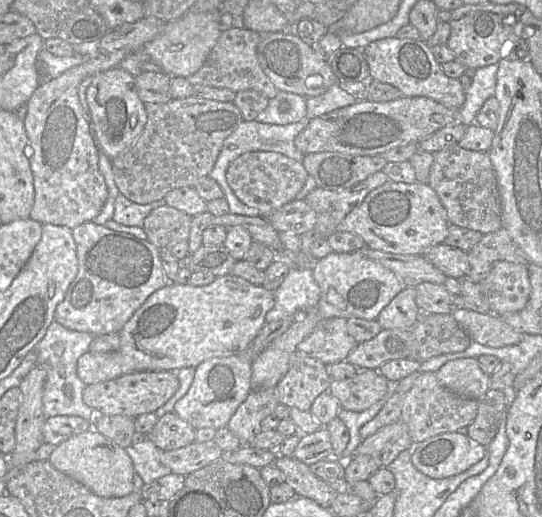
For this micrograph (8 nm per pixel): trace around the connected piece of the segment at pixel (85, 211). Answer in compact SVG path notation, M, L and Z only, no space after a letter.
M131 52L90 53L85 61L58 77L41 81L27 102L24 127L28 137L28 158L33 174L34 204L30 218L41 224L74 229L92 221L102 210L108 189L98 167L98 151L84 118L78 87L87 77L118 66Z

